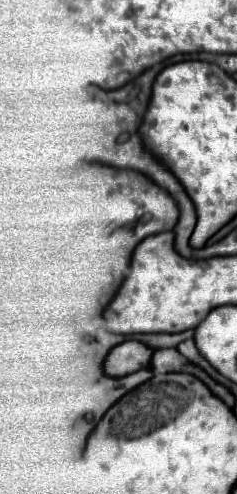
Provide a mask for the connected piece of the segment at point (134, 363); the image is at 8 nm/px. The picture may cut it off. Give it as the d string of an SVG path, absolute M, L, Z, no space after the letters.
M123 341L113 347L105 359L105 373L111 377L123 377L131 371L139 371L149 365L153 349L141 341Z

